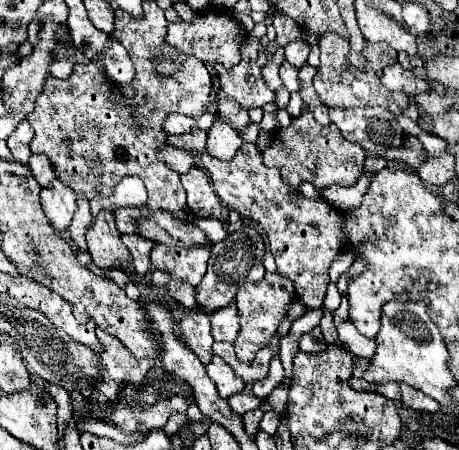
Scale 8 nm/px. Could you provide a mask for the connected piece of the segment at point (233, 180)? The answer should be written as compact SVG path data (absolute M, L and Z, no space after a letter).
M243 143L231 161L223 163L209 153L201 153L199 163L211 173L213 183L221 187L221 201L231 211L239 211L265 229L277 273L293 281L297 297L309 309L321 307L329 285L329 267L347 243L343 233L345 215L325 201L313 201L299 195L295 187L283 181L277 169L263 165L261 153L253 143Z

